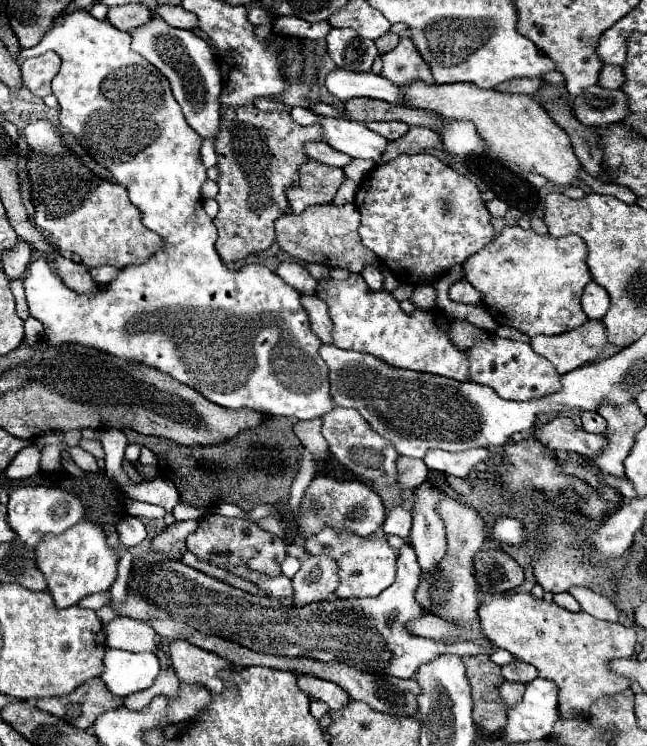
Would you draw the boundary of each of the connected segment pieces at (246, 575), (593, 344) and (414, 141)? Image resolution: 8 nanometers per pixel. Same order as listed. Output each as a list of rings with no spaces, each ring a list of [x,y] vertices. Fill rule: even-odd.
[[[239,565],[239,567],[225,567],[225,569],[231,571],[231,573],[235,573],[235,575],[239,575],[239,577],[243,577],[243,579],[249,579],[259,589],[267,591],[273,597],[291,597],[293,595],[293,591],[291,591],[291,579],[287,579],[285,575],[267,577],[267,575],[261,575],[257,571],[249,571],[243,565]]]
[[[587,321],[569,333],[555,337],[537,335],[529,343],[533,351],[549,359],[559,373],[567,373],[593,361],[607,345],[607,335],[601,321]]]
[[[411,127],[409,133],[397,141],[391,141],[385,149],[385,153],[381,155],[379,163],[375,163],[377,167],[389,163],[391,159],[399,157],[399,155],[407,155],[407,153],[423,153],[427,149],[433,149],[439,143],[439,135],[433,129],[427,127]]]

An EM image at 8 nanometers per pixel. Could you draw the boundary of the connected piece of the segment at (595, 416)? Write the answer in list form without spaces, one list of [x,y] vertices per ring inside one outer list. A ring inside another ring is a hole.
[[[593,411],[581,413],[581,423],[583,423],[583,429],[587,433],[603,433],[607,429],[605,419],[599,413],[593,413]]]

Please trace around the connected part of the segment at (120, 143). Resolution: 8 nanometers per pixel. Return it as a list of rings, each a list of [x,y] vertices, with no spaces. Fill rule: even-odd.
[[[75,11],[75,13],[69,13],[69,15],[61,15],[59,19],[55,19],[55,25],[45,33],[45,37],[41,39],[41,43],[32,48],[25,48],[20,51],[19,59],[25,60],[27,58],[36,57],[43,54],[46,51],[55,51],[63,65],[61,65],[61,71],[59,75],[53,79],[53,85],[55,85],[55,97],[59,101],[59,107],[61,107],[61,113],[59,113],[59,125],[61,125],[61,131],[63,133],[71,133],[79,145],[83,149],[87,149],[87,153],[99,161],[101,167],[105,167],[109,173],[111,173],[111,181],[113,183],[119,183],[121,187],[127,187],[129,191],[129,199],[131,203],[141,211],[143,215],[143,225],[147,229],[151,229],[153,233],[157,233],[161,239],[163,239],[163,247],[147,261],[147,263],[141,263],[139,265],[128,265],[119,272],[119,277],[115,281],[111,281],[106,286],[104,292],[102,290],[94,294],[78,294],[75,291],[65,286],[61,279],[55,275],[55,273],[49,267],[49,263],[44,257],[39,258],[27,267],[25,271],[25,277],[23,277],[23,287],[25,287],[25,295],[27,295],[27,303],[29,311],[31,311],[31,317],[35,317],[37,321],[43,323],[45,327],[45,341],[51,343],[51,345],[61,345],[61,343],[79,343],[79,345],[89,345],[89,347],[95,347],[99,351],[105,351],[105,353],[111,353],[111,355],[117,355],[121,359],[131,359],[131,361],[139,361],[139,363],[145,363],[145,365],[151,365],[167,375],[171,375],[173,379],[193,387],[195,391],[199,391],[203,397],[207,397],[209,401],[221,405],[221,407],[227,407],[227,409],[241,409],[241,407],[249,407],[253,411],[259,411],[259,413],[265,413],[265,415],[285,415],[285,417],[295,417],[295,419],[301,419],[301,421],[309,421],[309,419],[317,419],[317,417],[323,417],[327,411],[333,409],[333,403],[331,403],[331,383],[329,383],[329,367],[327,363],[323,363],[323,359],[319,357],[319,347],[321,347],[321,341],[315,337],[315,333],[309,329],[309,317],[307,313],[303,315],[303,307],[299,303],[299,293],[285,285],[283,279],[273,273],[271,269],[267,269],[265,265],[259,265],[259,263],[251,263],[247,267],[241,267],[241,269],[227,269],[225,263],[221,263],[221,257],[217,255],[215,251],[215,235],[217,235],[217,229],[215,229],[215,223],[213,219],[205,213],[203,209],[203,199],[201,199],[201,185],[203,181],[207,179],[207,169],[205,165],[201,163],[201,135],[189,127],[189,123],[185,121],[183,113],[181,113],[181,107],[179,103],[175,101],[173,93],[171,93],[171,87],[169,87],[169,81],[163,77],[161,71],[157,71],[149,61],[145,61],[141,55],[133,53],[131,47],[131,35],[129,33],[123,33],[123,31],[117,31],[115,27],[111,27],[111,23],[107,21],[97,21],[93,19],[87,11]],[[271,315],[275,315],[275,323],[277,327],[281,329],[281,333],[275,333],[273,335],[273,351],[275,355],[287,355],[287,359],[293,359],[293,365],[295,369],[303,371],[303,387],[285,387],[285,383],[279,383],[277,381],[277,375],[275,371],[271,371],[271,365],[269,365],[269,351],[271,351],[271,335],[267,333],[267,319],[271,319]]]

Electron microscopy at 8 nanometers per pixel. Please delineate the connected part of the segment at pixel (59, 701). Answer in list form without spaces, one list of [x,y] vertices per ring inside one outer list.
[[[99,677],[79,685],[69,695],[37,699],[37,709],[53,713],[77,729],[89,729],[91,723],[95,723],[103,711],[111,711],[111,707],[123,707],[123,697],[103,687],[103,679]]]

